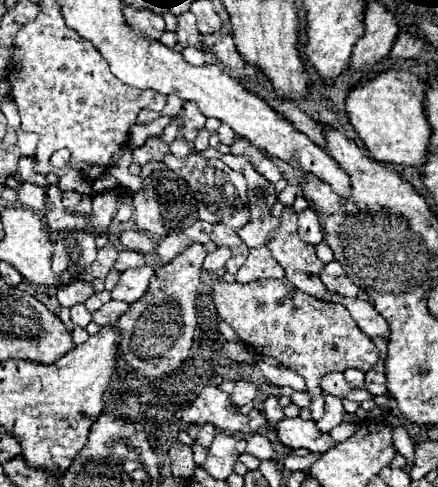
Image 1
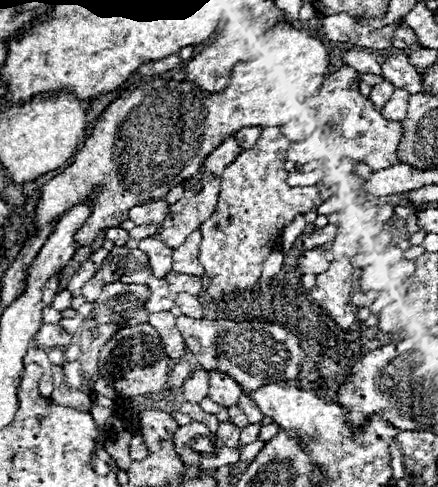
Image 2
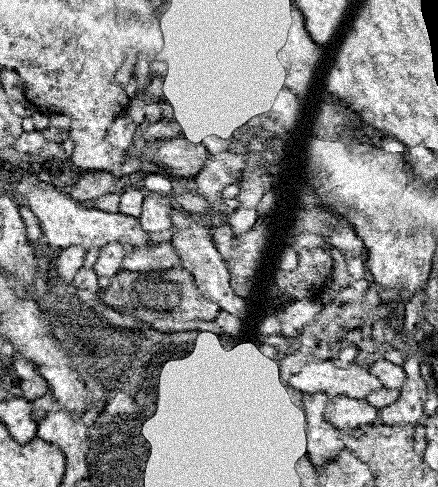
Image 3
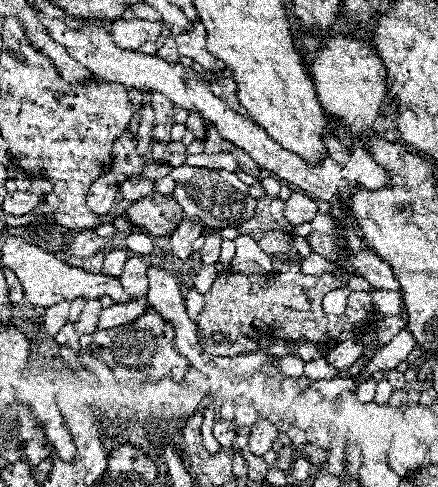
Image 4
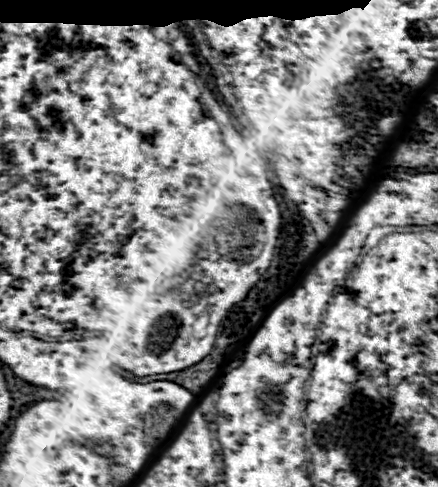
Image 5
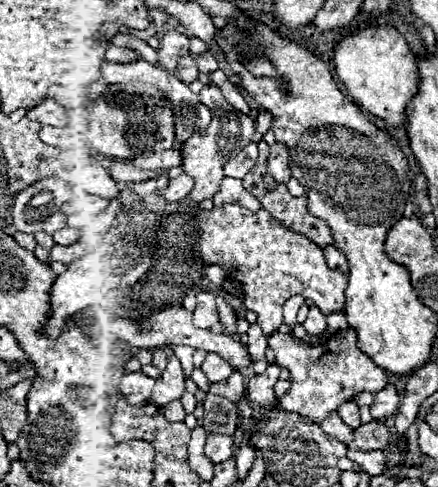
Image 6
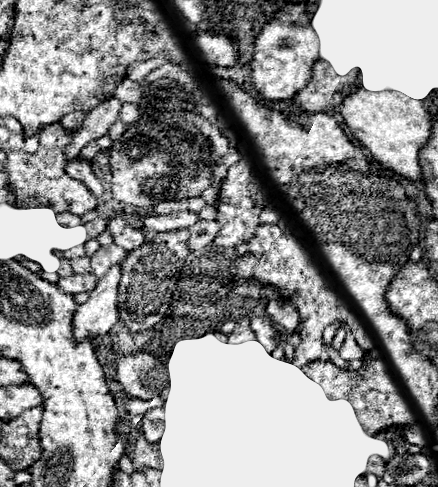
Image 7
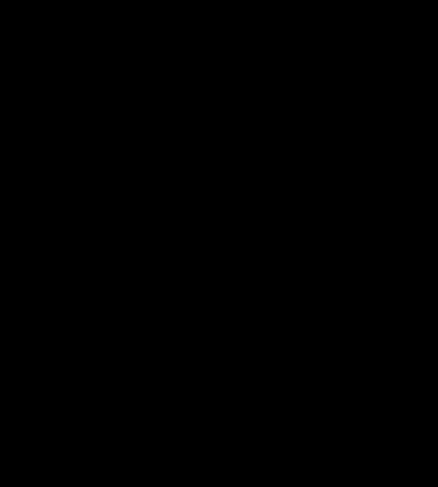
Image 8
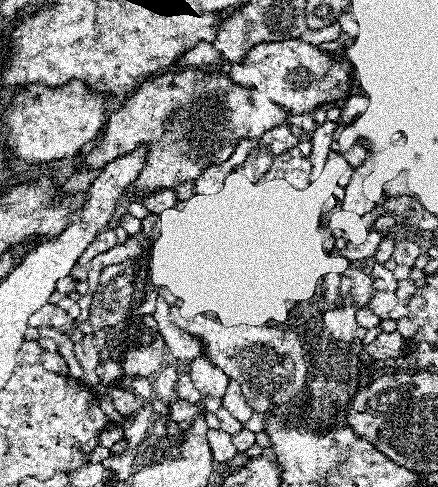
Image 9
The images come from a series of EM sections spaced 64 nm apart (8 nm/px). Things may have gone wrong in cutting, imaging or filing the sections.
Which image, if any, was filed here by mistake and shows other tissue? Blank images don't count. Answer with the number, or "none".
5

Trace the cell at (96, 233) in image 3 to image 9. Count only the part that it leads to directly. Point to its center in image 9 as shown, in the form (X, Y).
(167, 482)

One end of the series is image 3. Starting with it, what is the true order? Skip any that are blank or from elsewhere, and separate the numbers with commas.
3, 4, 9, 1, 2, 6, 7

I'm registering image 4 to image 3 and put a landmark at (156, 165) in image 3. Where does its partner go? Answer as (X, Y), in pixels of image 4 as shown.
(138, 224)

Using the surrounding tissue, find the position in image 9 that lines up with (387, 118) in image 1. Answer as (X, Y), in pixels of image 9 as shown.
(61, 118)

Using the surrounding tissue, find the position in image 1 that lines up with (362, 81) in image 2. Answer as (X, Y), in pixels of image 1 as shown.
(408, 460)

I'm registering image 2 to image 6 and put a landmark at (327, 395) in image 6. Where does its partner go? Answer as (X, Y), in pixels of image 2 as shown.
(365, 118)

